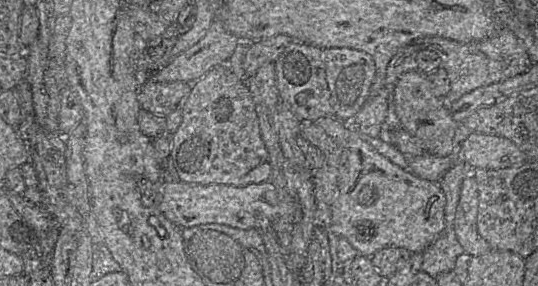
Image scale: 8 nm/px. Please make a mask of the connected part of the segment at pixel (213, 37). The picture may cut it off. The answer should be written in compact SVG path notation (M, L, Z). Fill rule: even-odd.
M215 18L200 41L155 72L152 79L162 83L197 81L215 66L227 64L238 42Z

